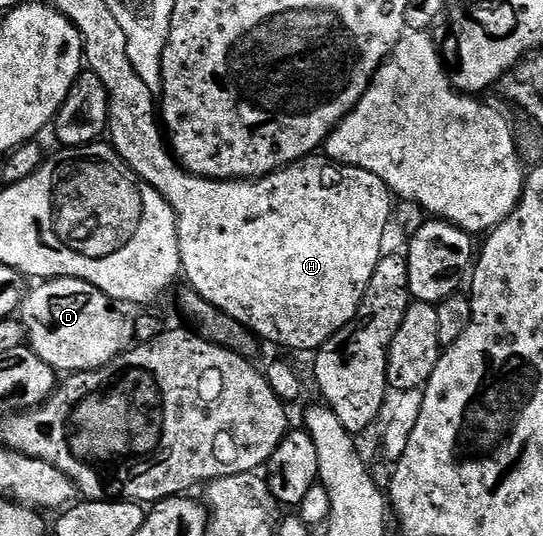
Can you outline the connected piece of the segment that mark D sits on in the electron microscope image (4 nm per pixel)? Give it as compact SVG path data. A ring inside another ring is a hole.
M59 278L47 280L31 287L26 300L21 304L20 319L26 326L29 347L48 366L54 368L58 374L73 374L75 372L91 372L111 364L117 356L121 356L127 347L128 324L122 321L119 309L96 286L86 280L68 280Z

